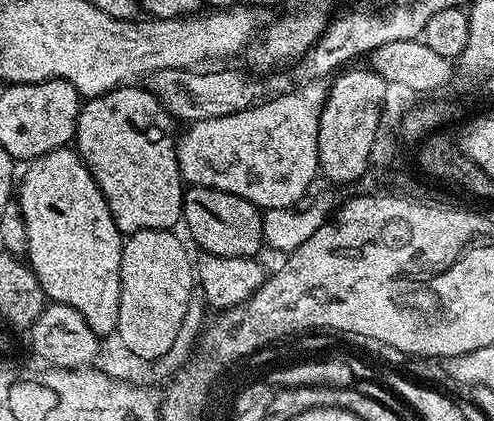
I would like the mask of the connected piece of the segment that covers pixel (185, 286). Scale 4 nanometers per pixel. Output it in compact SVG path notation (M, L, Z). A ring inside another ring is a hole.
M141 230L129 235L122 244L120 260L120 316L116 337L125 340L139 356L154 358L169 354L178 339L180 324L184 324L184 312L192 292L196 288L196 266L192 254L186 251L187 243L177 238L174 230Z

